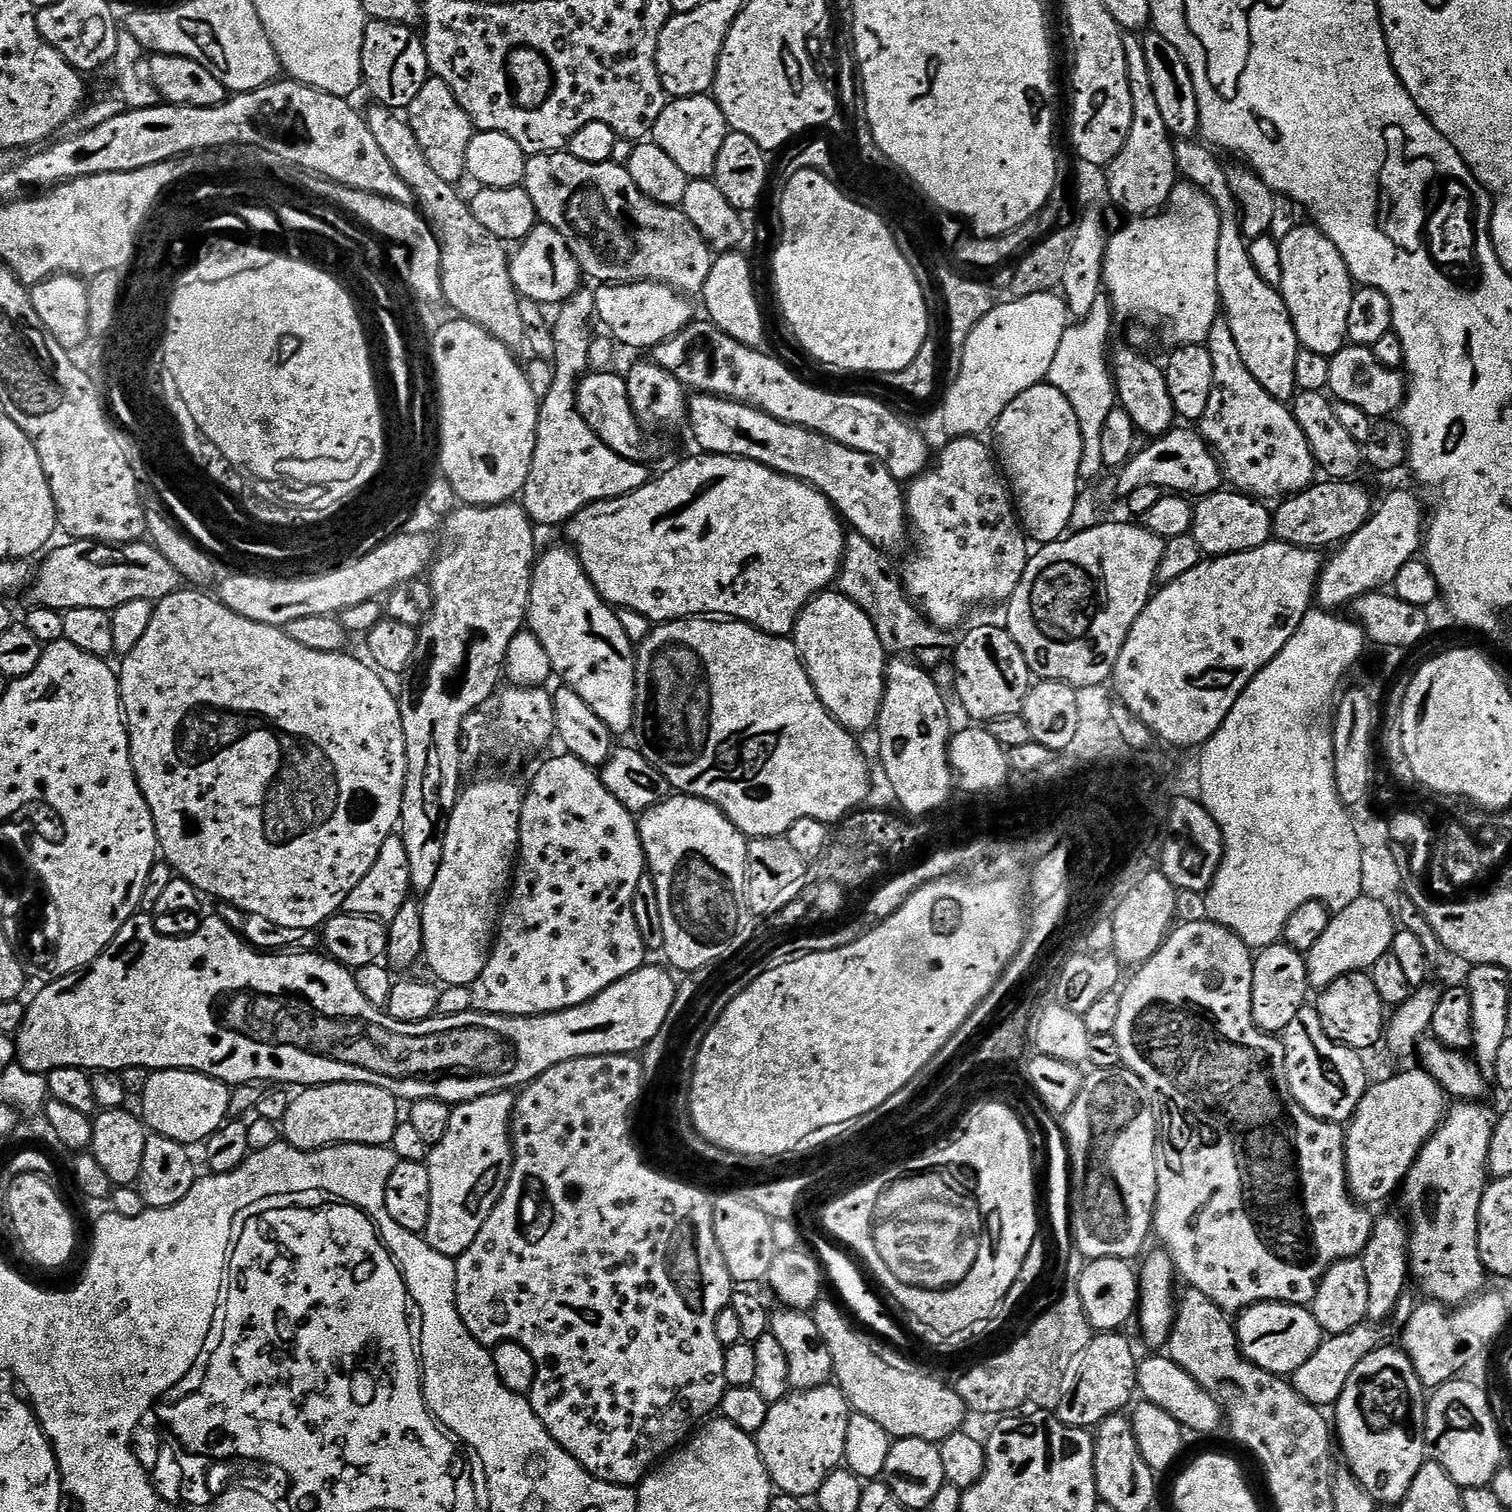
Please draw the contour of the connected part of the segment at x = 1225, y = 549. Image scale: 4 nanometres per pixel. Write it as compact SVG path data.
M1217 490L1210 496L1205 496L1195 505L1192 514L1192 530L1190 535L1196 540L1197 547L1205 557L1215 558L1229 556L1235 552L1254 550L1258 546L1269 543L1272 533L1272 517L1269 509L1263 503L1248 496L1241 496L1234 490Z

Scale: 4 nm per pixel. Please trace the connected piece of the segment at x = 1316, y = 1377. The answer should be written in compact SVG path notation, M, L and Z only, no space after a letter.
M1365 1322L1354 1326L1354 1330L1346 1330L1346 1334L1321 1339L1318 1350L1314 1350L1314 1354L1310 1354L1310 1358L1306 1358L1306 1362L1302 1362L1302 1366L1292 1373L1290 1383L1294 1391L1321 1410L1327 1409L1327 1404L1328 1407L1335 1405L1350 1374L1354 1374L1354 1366L1358 1366L1366 1354L1385 1343L1384 1332L1380 1328L1383 1327L1379 1323Z

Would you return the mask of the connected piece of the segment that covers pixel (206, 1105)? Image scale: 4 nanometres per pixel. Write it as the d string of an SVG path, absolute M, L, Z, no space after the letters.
M165 1068L151 1073L146 1082L144 1095L139 1097L139 1111L142 1119L149 1129L157 1136L165 1136L177 1140L185 1146L199 1145L213 1136L215 1132L229 1119L228 1107L230 1106L231 1091L229 1085L212 1076L204 1076L200 1072L188 1072L184 1068Z

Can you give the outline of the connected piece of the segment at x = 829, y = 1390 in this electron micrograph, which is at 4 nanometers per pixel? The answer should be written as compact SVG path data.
M832 1382L805 1392L793 1391L769 1407L766 1422L754 1439L769 1478L783 1495L815 1497L828 1473L841 1467L849 1415L847 1398Z

